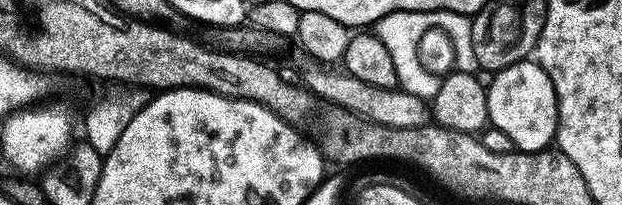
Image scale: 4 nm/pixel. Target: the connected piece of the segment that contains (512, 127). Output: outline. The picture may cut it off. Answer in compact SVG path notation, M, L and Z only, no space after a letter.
M527 58L493 73L485 85L487 118L493 127L504 130L520 152L544 152L558 135L558 103L552 78L548 78L537 59Z

